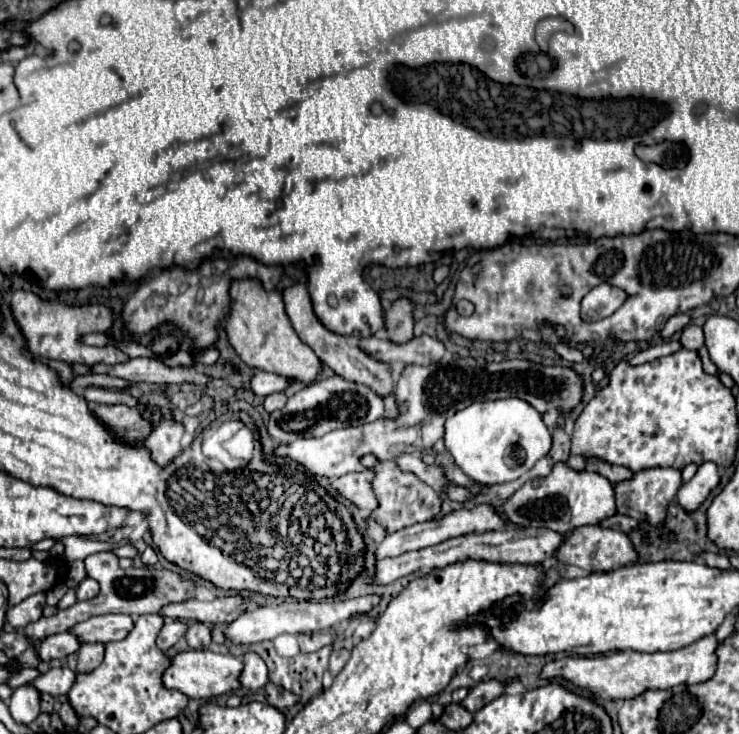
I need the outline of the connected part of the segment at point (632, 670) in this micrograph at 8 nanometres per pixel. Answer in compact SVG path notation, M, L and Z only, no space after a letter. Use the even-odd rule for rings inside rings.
M714 635L702 637L696 643L682 647L678 651L643 653L636 651L614 651L608 655L596 655L590 657L564 657L558 661L550 661L544 665L540 677L550 679L566 679L576 687L582 687L590 693L594 693L600 699L608 701L620 701L620 699L632 699L640 693L646 693L648 689L670 689L680 683L702 683L712 679L716 671L716 651L718 641Z

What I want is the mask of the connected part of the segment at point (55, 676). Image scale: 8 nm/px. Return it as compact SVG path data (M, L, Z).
M62 667L62 669L50 669L46 675L34 679L30 685L40 691L40 693L50 693L50 695L66 695L68 689L72 687L74 683L74 677L76 673Z

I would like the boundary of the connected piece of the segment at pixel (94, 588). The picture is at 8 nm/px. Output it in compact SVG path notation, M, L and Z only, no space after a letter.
M86 577L86 579L78 585L78 589L76 589L76 597L78 597L78 601L86 601L86 599L96 597L96 595L98 595L98 591L100 591L98 583L96 583L94 579Z

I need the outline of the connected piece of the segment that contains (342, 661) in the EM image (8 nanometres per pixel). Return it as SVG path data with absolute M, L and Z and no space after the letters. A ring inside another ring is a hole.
M336 649L336 651L332 651L332 655L330 655L330 673L332 673L332 677L336 677L340 673L340 669L346 665L348 657L350 657L348 649Z

